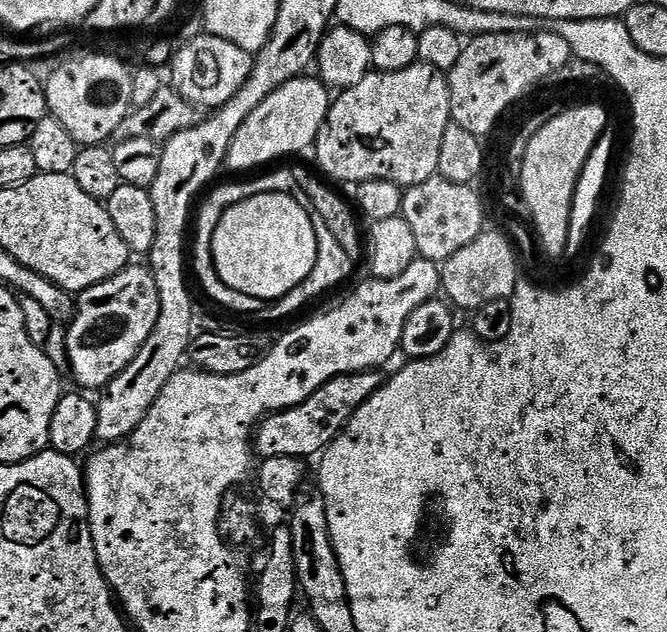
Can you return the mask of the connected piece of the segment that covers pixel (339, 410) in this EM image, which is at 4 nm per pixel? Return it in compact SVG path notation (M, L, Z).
M376 370L351 372L326 382L306 402L273 416L267 416L254 433L254 452L260 458L319 457L343 432L352 415L380 389L381 373Z

